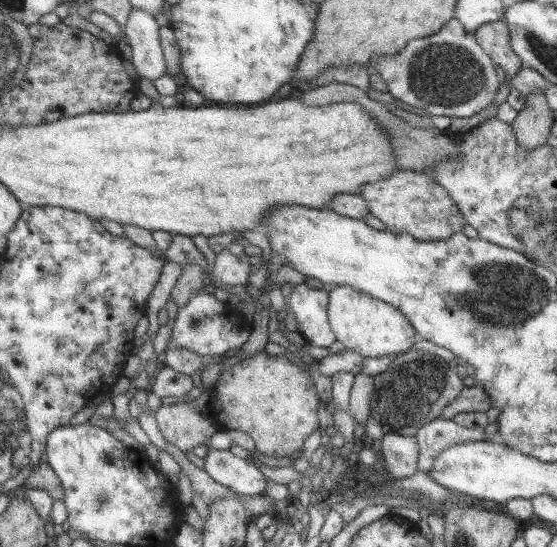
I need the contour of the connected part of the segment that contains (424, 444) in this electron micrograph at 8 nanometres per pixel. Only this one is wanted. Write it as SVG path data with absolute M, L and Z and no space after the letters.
M442 417L423 424L413 436L419 449L416 467L421 472L430 471L436 455L448 447L464 442L486 441L483 429L462 427Z

